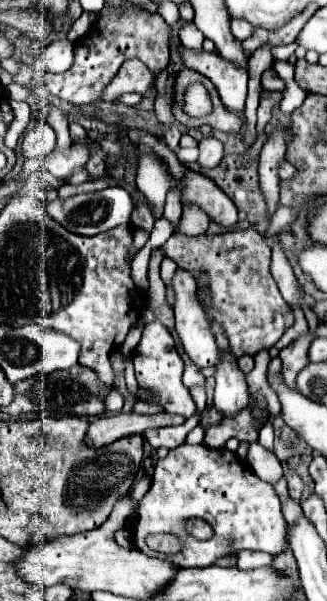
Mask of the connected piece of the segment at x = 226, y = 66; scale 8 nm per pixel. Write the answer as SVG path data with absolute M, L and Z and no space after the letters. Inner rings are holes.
M177 45L179 57L183 59L185 67L199 71L201 75L209 77L219 95L221 101L233 109L233 111L243 111L245 109L245 99L247 99L247 73L243 69L237 69L233 63L225 63L225 59L217 53L207 53L207 51L195 51L185 45Z

